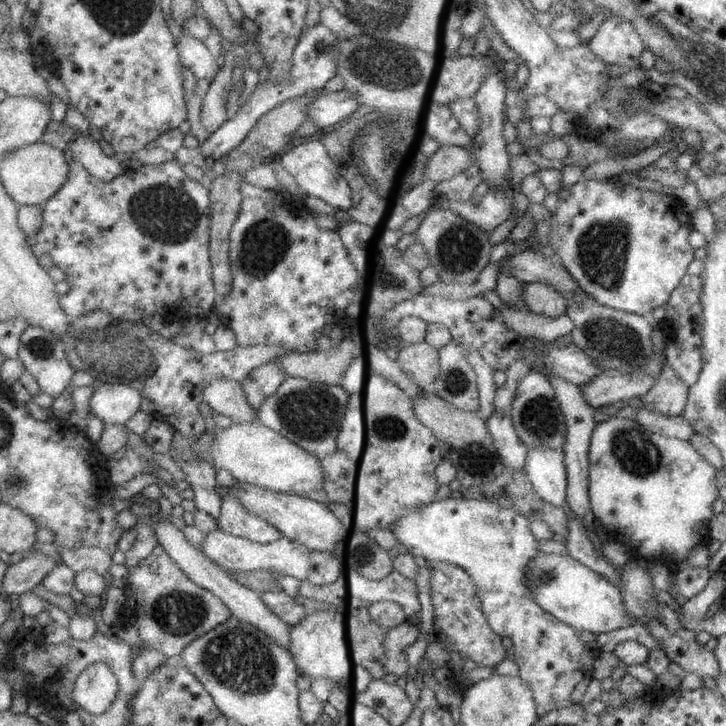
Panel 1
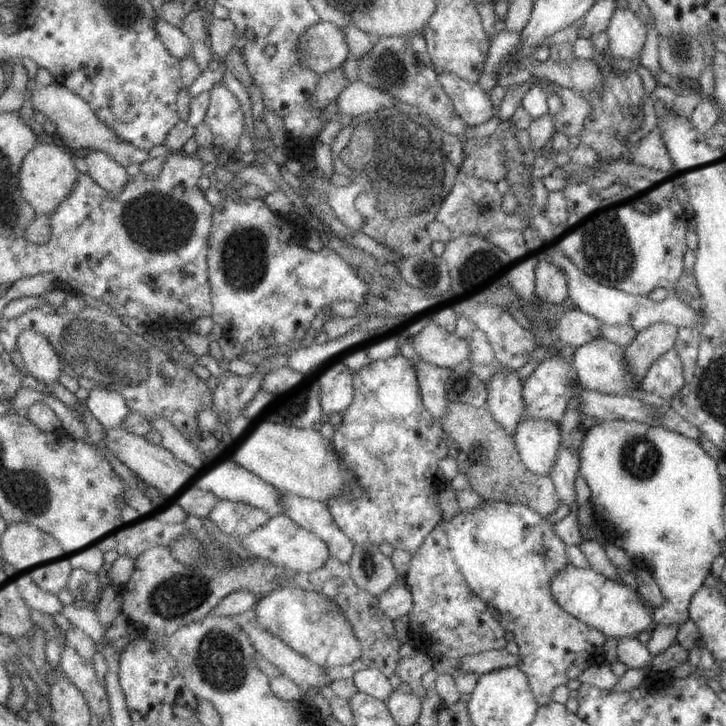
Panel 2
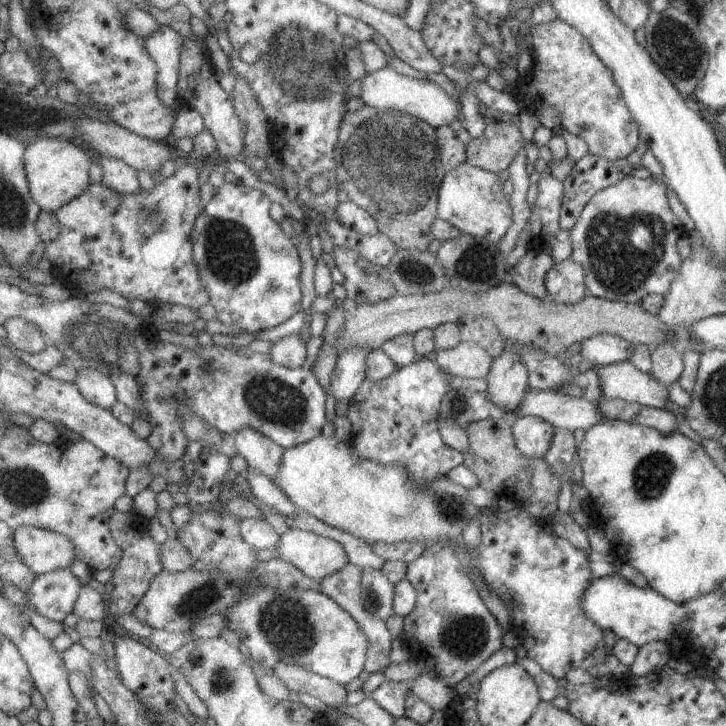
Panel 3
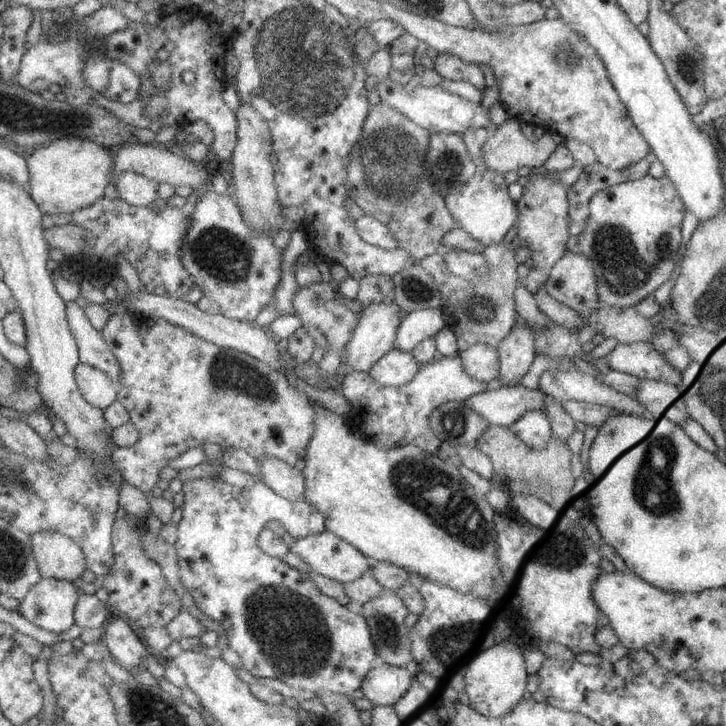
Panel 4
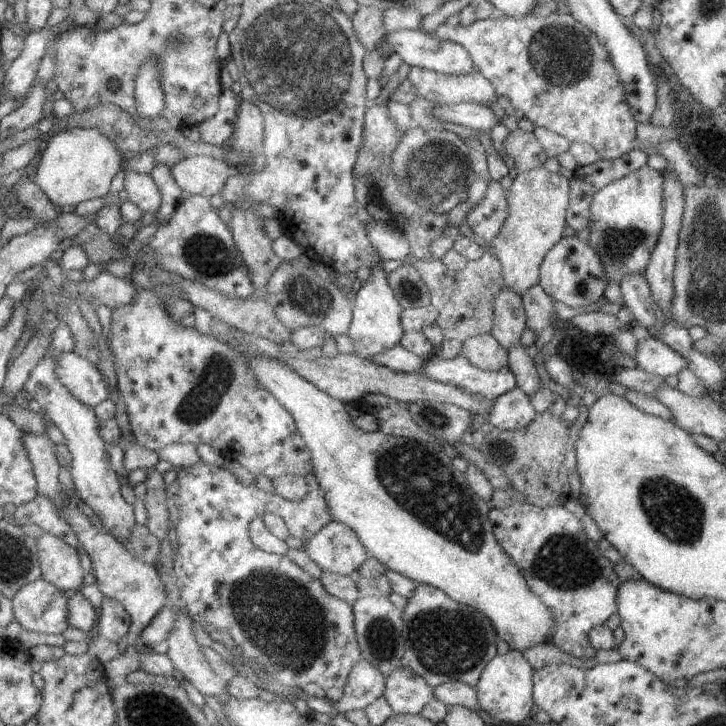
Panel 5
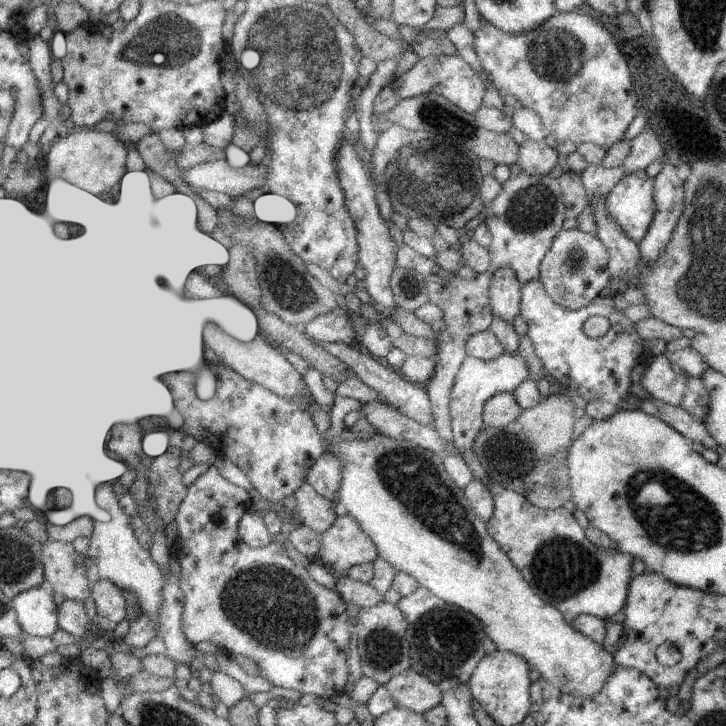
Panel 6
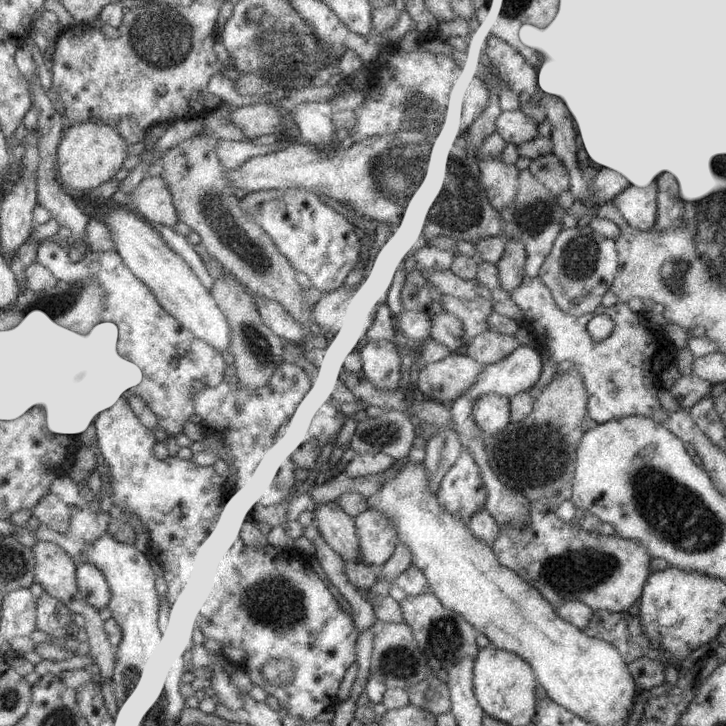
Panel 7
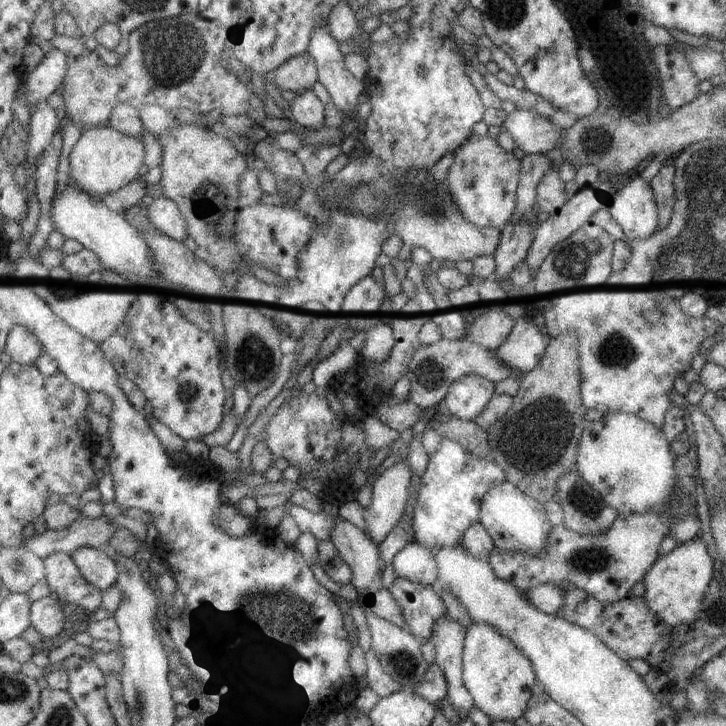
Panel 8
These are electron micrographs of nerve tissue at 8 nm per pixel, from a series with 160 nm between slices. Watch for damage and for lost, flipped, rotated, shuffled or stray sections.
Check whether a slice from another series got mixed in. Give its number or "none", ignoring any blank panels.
none

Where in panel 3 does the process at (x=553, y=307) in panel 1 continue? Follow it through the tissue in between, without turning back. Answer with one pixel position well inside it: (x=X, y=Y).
(x=565, y=282)

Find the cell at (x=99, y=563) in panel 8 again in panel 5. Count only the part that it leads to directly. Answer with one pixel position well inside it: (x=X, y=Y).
(x=115, y=622)

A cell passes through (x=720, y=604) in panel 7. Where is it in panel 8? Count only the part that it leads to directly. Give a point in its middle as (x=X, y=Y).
(x=674, y=587)

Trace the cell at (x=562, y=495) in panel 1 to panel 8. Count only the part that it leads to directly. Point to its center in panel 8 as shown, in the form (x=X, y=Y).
(x=468, y=397)

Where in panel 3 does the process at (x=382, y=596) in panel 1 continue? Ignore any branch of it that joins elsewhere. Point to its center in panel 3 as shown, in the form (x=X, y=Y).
(x=266, y=490)

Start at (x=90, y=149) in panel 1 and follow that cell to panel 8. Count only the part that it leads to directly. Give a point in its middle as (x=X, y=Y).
(x=164, y=214)

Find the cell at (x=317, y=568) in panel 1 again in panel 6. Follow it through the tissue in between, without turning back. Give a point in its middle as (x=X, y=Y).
(x=344, y=545)

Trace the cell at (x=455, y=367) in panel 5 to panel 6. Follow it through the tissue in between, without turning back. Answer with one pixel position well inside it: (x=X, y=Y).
(x=476, y=381)

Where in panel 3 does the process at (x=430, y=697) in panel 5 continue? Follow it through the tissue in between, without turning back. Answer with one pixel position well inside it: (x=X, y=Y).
(x=392, y=696)

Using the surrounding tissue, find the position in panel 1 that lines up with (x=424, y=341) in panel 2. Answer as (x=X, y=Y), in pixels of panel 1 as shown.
(x=418, y=352)

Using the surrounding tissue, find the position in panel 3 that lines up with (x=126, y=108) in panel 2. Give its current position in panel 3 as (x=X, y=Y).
(x=123, y=103)

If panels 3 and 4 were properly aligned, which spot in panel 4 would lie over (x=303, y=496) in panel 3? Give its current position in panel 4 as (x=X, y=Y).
(x=309, y=501)

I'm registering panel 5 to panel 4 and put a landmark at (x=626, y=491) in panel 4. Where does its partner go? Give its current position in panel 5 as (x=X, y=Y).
(x=634, y=497)

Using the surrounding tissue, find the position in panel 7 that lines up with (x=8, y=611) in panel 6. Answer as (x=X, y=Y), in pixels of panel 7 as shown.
(x=0, y=607)

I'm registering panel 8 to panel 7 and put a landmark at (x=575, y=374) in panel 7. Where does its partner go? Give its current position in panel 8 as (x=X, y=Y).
(x=568, y=359)

